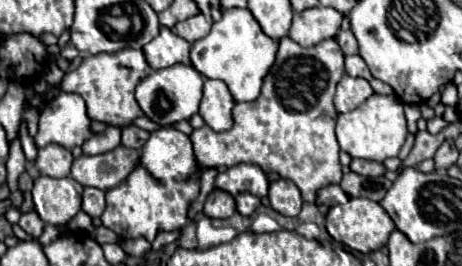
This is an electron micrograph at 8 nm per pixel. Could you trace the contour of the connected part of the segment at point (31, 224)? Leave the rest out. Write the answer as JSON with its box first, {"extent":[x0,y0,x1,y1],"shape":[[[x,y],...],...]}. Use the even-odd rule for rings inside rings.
{"extent":[18,210,44,236],"shape":[[[34,210],[24,212],[24,214],[20,216],[20,222],[18,222],[18,224],[26,230],[28,236],[40,236],[40,234],[42,234],[42,228],[44,228],[44,222],[40,220],[40,216],[36,216]]]}

